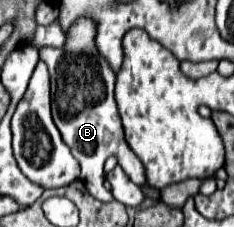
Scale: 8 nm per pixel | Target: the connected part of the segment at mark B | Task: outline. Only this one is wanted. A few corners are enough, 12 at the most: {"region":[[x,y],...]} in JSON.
{"region":[[76,21],[64,49],[40,49],[52,117],[102,203],[106,157],[138,187],[146,169],[124,141],[116,75]]}

